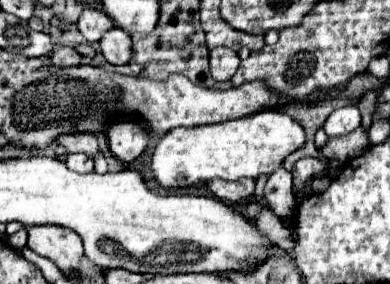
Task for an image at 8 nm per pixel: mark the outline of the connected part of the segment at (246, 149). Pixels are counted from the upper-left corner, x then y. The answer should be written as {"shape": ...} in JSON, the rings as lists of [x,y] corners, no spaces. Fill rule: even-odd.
{"shape":[[[263,110],[219,124],[169,130],[155,146],[155,154],[151,156],[151,172],[163,188],[187,188],[213,178],[257,178],[259,174],[271,174],[277,170],[285,156],[301,148],[303,142],[305,132],[293,118],[275,110]]]}

